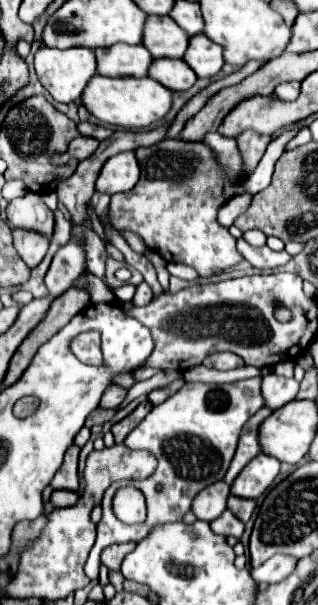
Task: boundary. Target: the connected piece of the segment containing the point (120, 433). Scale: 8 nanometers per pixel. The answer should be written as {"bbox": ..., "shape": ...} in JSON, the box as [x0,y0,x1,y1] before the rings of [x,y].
{"bbox":[112,401,152,443],"shape":[[[144,401],[144,403],[140,403],[128,417],[124,417],[120,423],[116,423],[116,425],[112,427],[112,433],[114,433],[116,443],[122,443],[122,441],[128,437],[128,433],[150,413],[150,409],[152,409],[152,403]]]}

